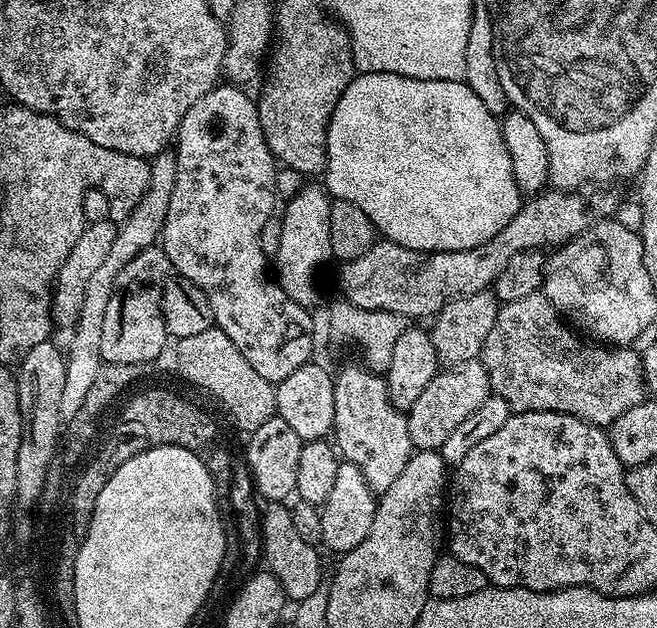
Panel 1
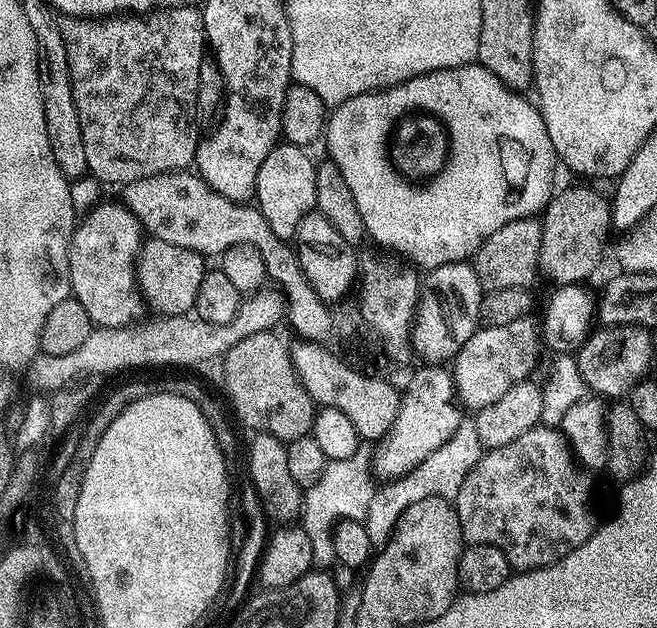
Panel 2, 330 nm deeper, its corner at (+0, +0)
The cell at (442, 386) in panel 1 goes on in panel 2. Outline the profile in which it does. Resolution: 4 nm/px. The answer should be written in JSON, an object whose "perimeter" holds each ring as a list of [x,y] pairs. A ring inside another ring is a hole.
{"perimeter":[[[532,318],[477,327],[450,368],[452,383],[456,385],[457,401],[465,409],[472,408],[471,410],[492,405],[500,395],[510,390],[510,386],[518,386],[518,382],[533,375],[540,348],[542,349],[542,336],[537,321],[535,324]]]}

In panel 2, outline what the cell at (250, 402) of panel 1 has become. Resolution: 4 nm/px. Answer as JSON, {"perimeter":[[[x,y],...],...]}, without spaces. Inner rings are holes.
{"perimeter":[[[275,331],[236,340],[226,354],[228,385],[240,414],[248,424],[269,428],[287,442],[309,435],[318,411],[292,365],[289,345]]]}

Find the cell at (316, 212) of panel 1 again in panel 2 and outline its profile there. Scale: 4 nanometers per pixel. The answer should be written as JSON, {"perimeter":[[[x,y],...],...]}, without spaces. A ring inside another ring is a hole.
{"perimeter":[[[280,142],[270,150],[270,154],[266,154],[266,162],[262,162],[262,170],[258,170],[254,204],[260,209],[262,218],[266,218],[266,226],[270,226],[270,230],[274,230],[274,234],[278,234],[280,240],[291,241],[300,223],[316,207],[316,164],[308,154],[297,144]]]}

